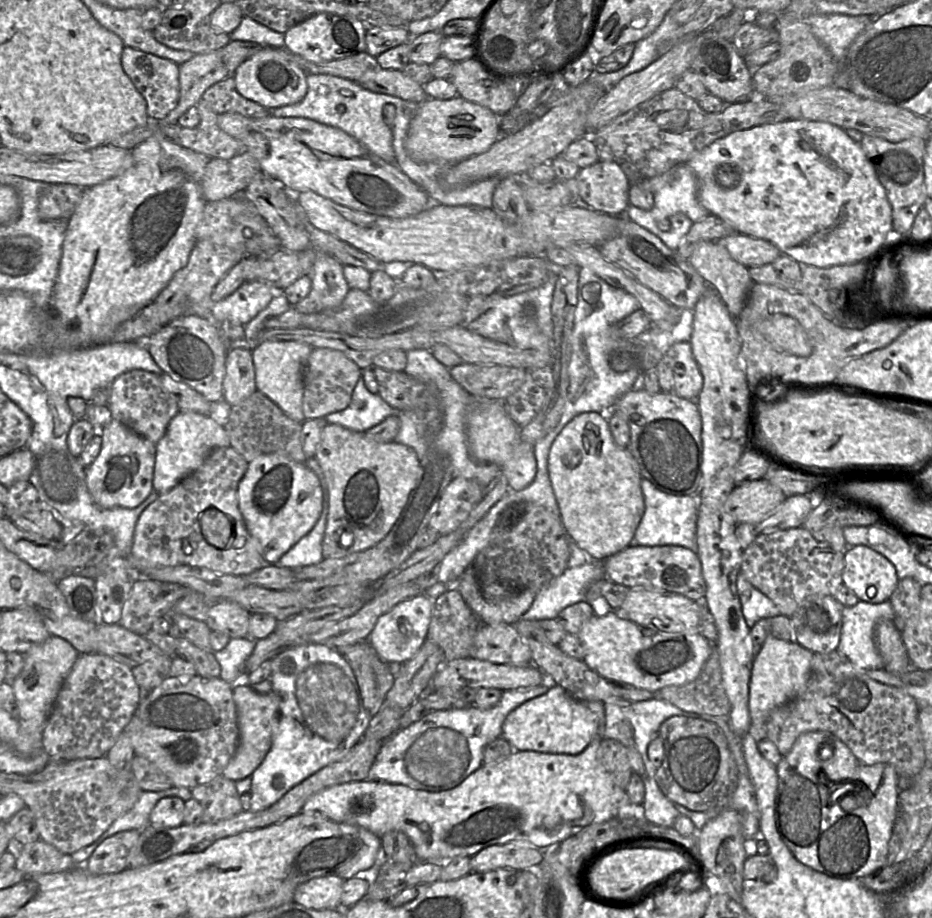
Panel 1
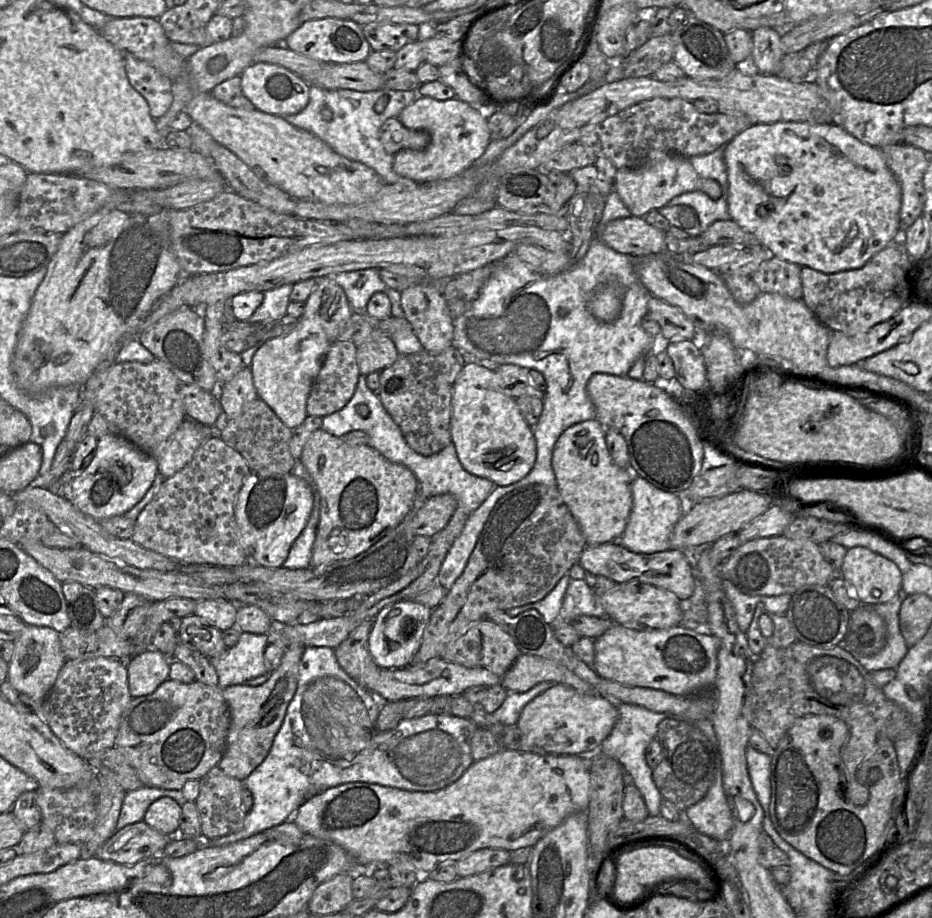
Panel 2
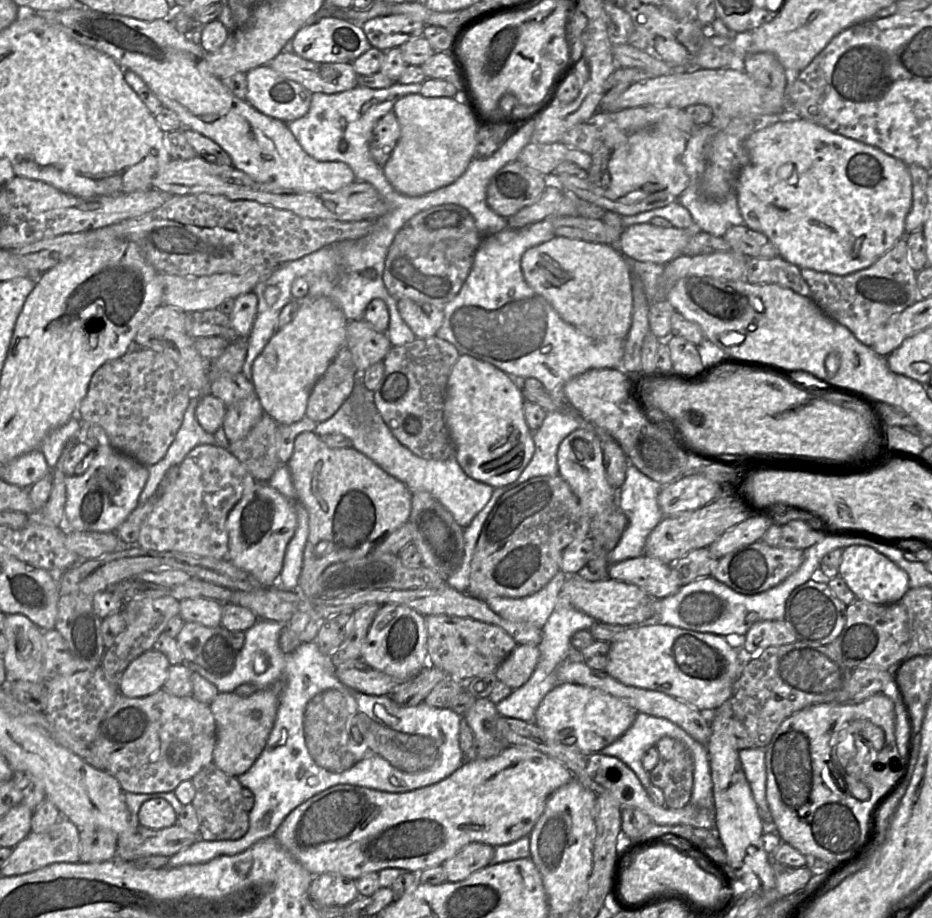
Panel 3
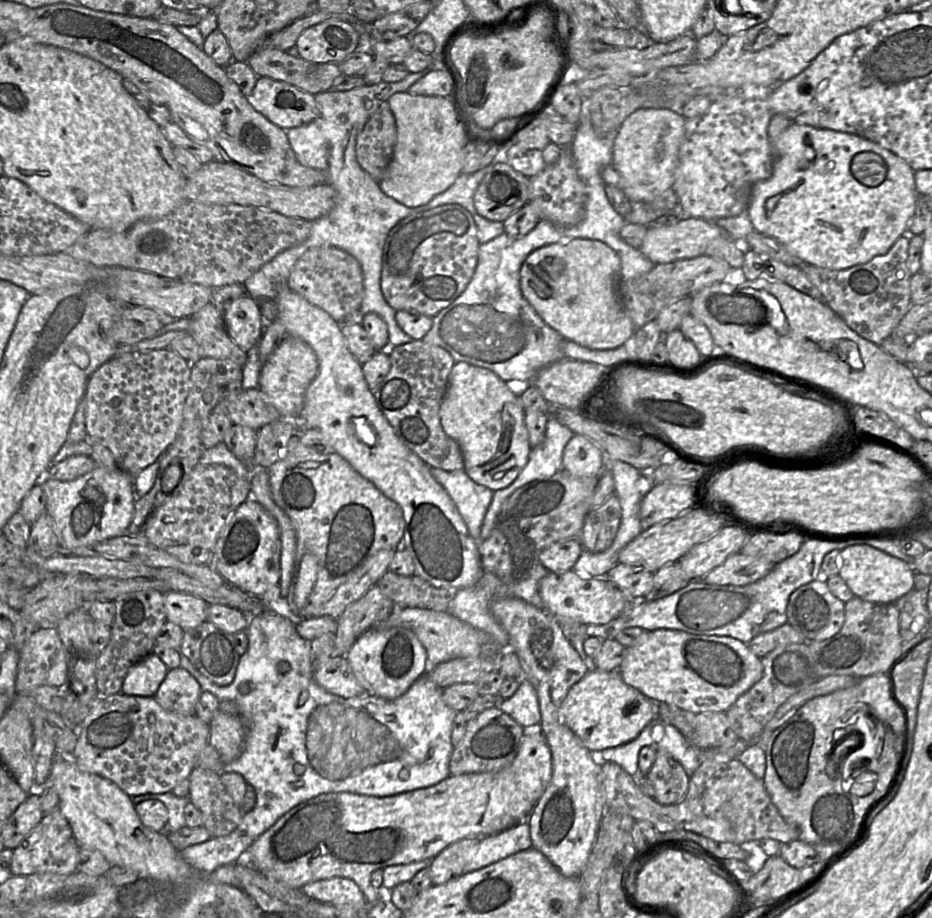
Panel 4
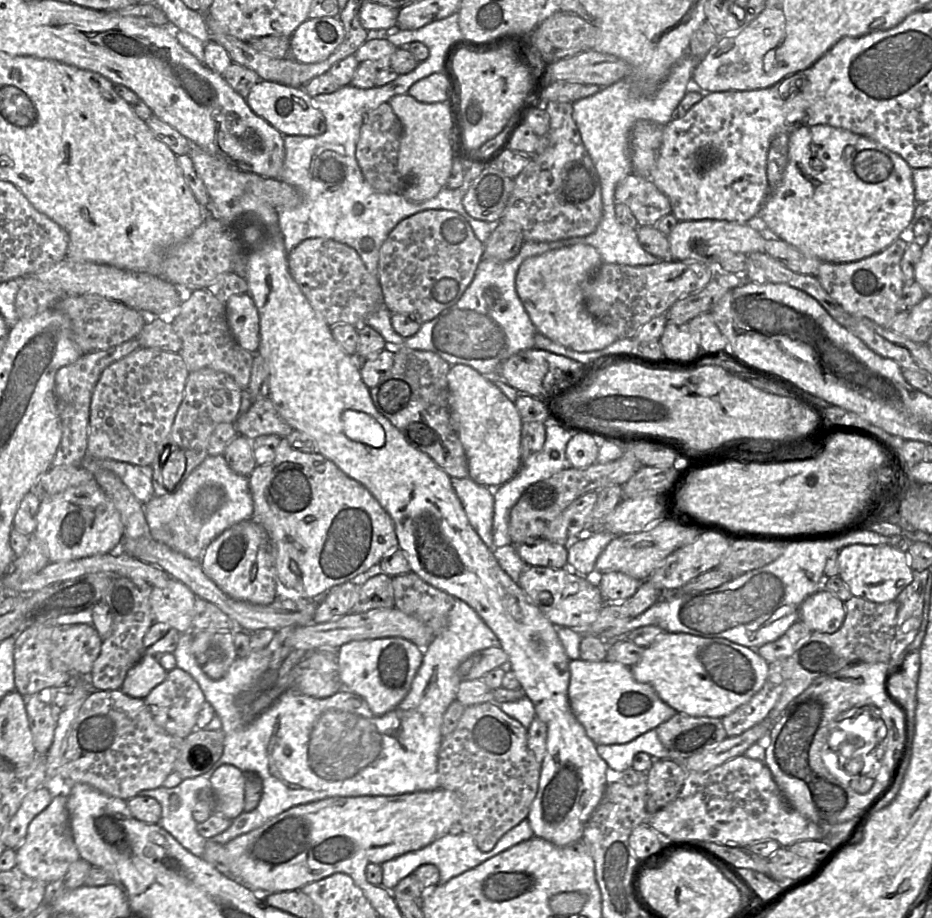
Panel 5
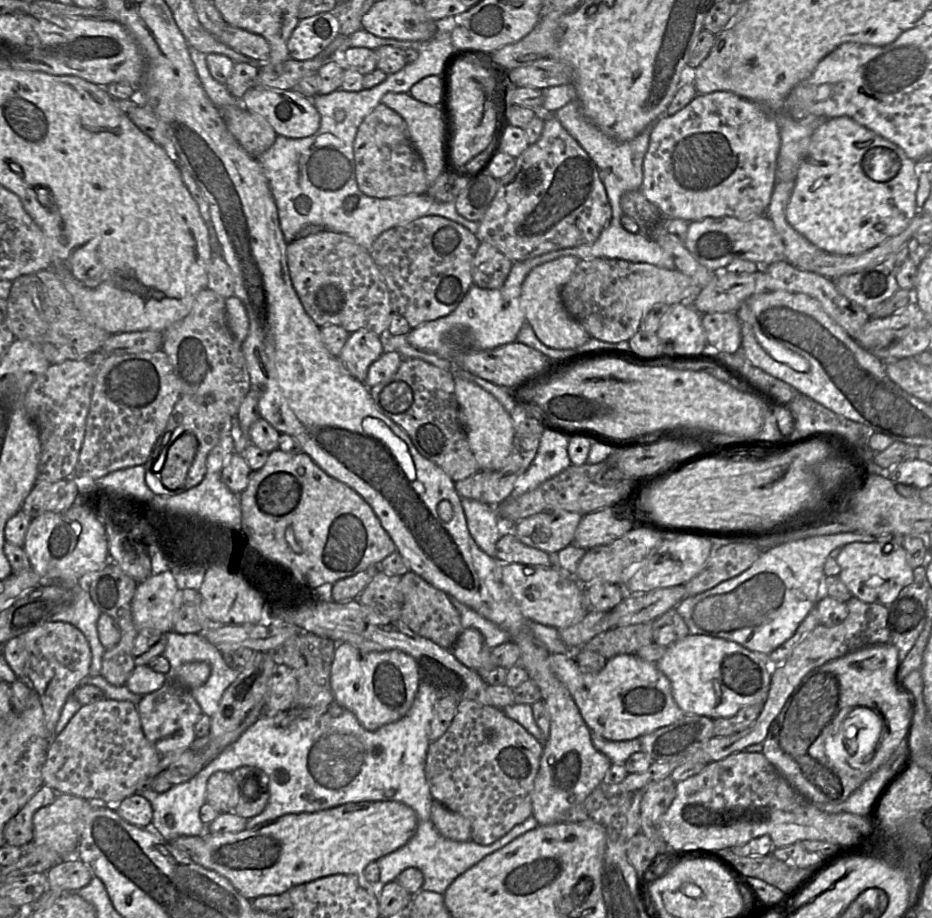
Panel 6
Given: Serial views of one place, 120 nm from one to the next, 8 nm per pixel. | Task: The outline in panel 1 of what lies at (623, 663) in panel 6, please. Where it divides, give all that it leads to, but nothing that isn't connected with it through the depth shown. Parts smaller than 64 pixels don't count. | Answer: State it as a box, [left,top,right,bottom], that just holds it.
[501,684,598,755]

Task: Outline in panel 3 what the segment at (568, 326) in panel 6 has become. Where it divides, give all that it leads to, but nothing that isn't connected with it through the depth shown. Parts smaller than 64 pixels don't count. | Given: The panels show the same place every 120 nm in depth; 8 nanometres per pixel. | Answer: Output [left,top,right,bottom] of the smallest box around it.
[521,236,632,339]

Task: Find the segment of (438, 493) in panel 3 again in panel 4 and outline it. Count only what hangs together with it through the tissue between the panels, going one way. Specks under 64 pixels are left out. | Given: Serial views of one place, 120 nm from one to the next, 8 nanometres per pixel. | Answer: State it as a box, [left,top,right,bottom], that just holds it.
[430,467,493,540]

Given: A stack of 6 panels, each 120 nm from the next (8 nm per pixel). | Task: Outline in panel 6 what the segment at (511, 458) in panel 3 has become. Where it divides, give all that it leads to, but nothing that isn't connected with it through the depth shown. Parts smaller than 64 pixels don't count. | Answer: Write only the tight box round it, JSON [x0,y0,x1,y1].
[454,378,516,471]

